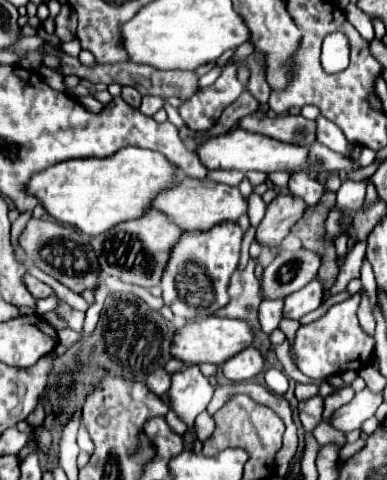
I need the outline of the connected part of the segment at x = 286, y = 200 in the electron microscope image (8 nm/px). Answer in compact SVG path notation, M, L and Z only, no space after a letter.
M287 190L279 192L277 198L267 204L267 214L257 228L257 240L265 246L281 244L291 228L301 220L305 210L307 204L301 198L289 194Z

